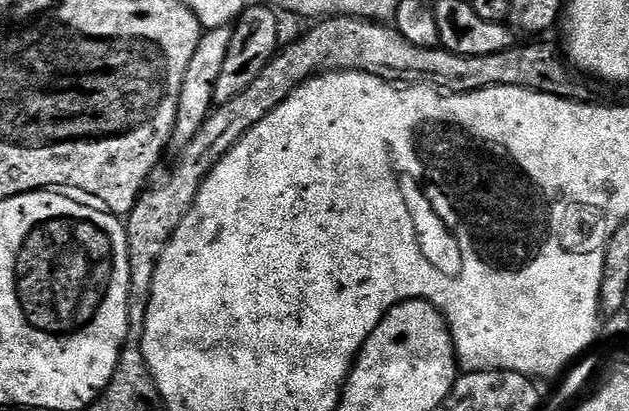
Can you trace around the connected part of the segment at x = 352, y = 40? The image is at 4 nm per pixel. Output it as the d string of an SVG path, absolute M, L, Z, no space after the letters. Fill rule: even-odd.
M326 17L321 20L318 26L311 27L309 34L295 39L290 46L282 45L267 64L267 68L263 68L263 72L259 72L257 79L247 87L247 92L239 92L239 96L235 96L235 100L220 103L209 111L209 119L205 121L203 128L199 128L199 132L195 132L194 138L188 144L180 147L178 154L181 155L178 156L177 163L157 183L154 181L152 185L142 190L135 208L124 219L125 235L127 236L127 264L129 265L129 303L127 304L125 342L133 342L133 346L141 346L155 268L159 264L165 246L171 240L175 228L179 226L183 216L189 213L199 188L205 183L205 177L215 168L215 164L219 164L219 160L223 160L223 156L227 156L227 152L231 152L231 148L235 148L237 141L251 127L264 120L272 110L279 108L279 104L283 100L287 100L287 96L294 94L297 87L308 82L310 78L316 78L318 74L328 74L335 70L361 70L364 74L379 76L385 82L427 86L446 94L470 94L492 86L510 86L511 88L527 88L531 92L540 94L554 94L560 98L572 98L575 102L590 101L588 86L590 83L576 69L567 65L566 59L559 53L558 47L556 50L555 47L548 46L545 40L526 42L529 42L526 46L514 44L503 48L503 52L487 52L487 56L459 56L440 45L419 48L419 44L411 44L411 40L405 39L393 24L363 18Z

